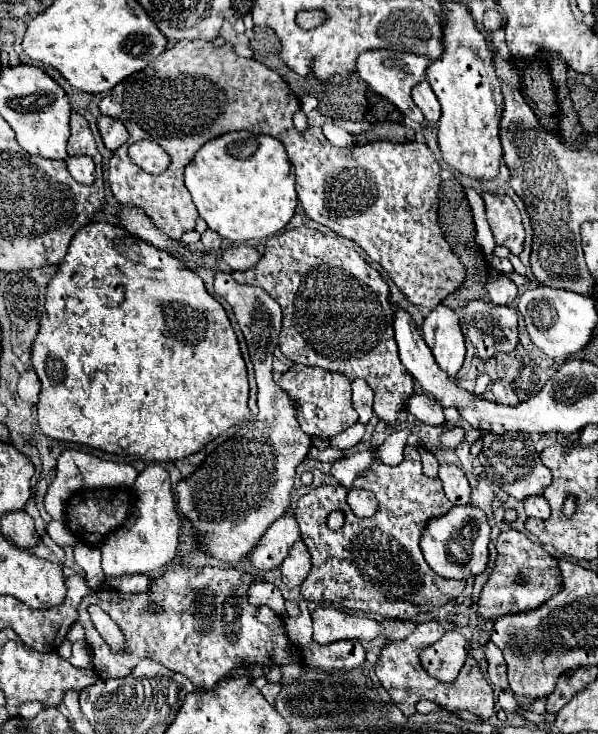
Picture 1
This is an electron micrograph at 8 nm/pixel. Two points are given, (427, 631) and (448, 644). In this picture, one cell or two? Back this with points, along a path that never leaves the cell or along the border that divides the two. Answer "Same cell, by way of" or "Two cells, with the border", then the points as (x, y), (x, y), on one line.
Two cells, with the border (445, 632), (442, 638), (434, 642), (432, 646), (425, 647), (421, 653), (421, 661), (424, 668), (434, 678), (442, 682), (455, 681), (470, 653)

